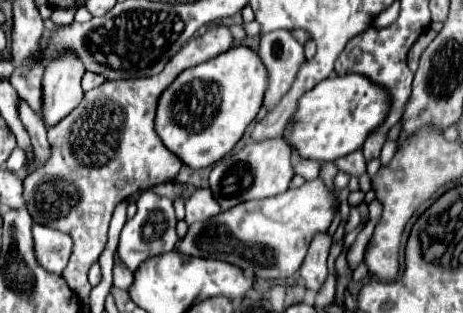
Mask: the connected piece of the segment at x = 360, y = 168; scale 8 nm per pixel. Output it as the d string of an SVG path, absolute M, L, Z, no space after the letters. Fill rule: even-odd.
M358 148L356 152L352 152L344 158L338 158L336 166L350 176L356 176L356 178L362 176L366 172L366 160L364 160L364 154L362 154L362 148Z

